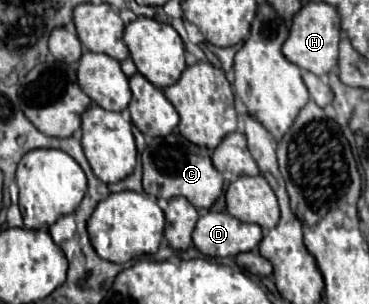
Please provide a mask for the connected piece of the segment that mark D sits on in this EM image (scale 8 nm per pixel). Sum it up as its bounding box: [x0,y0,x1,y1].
[193,211,263,257]

